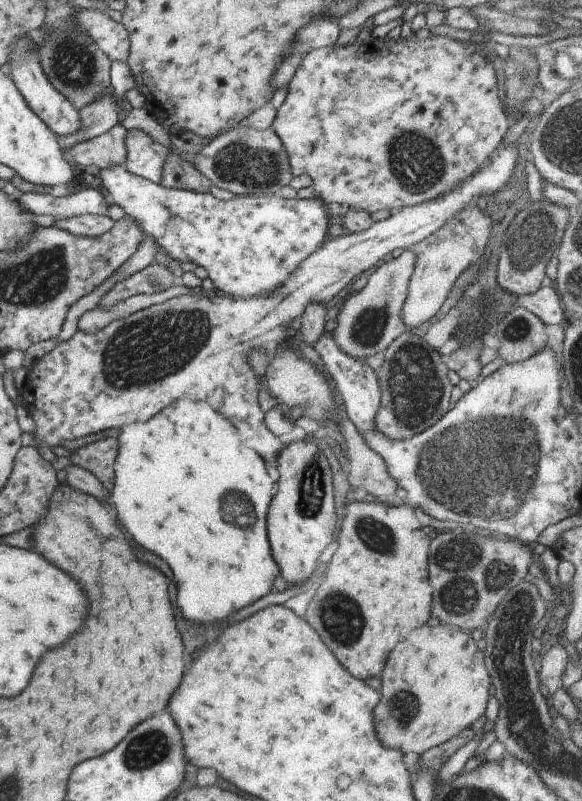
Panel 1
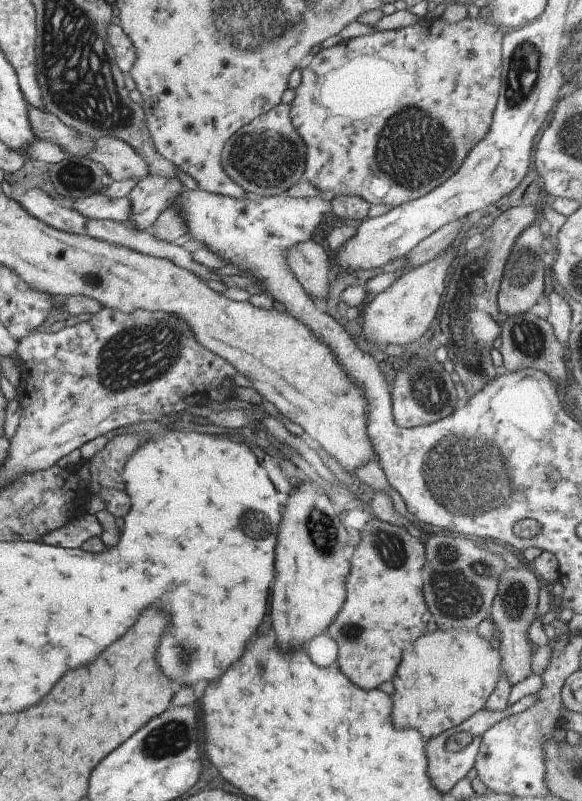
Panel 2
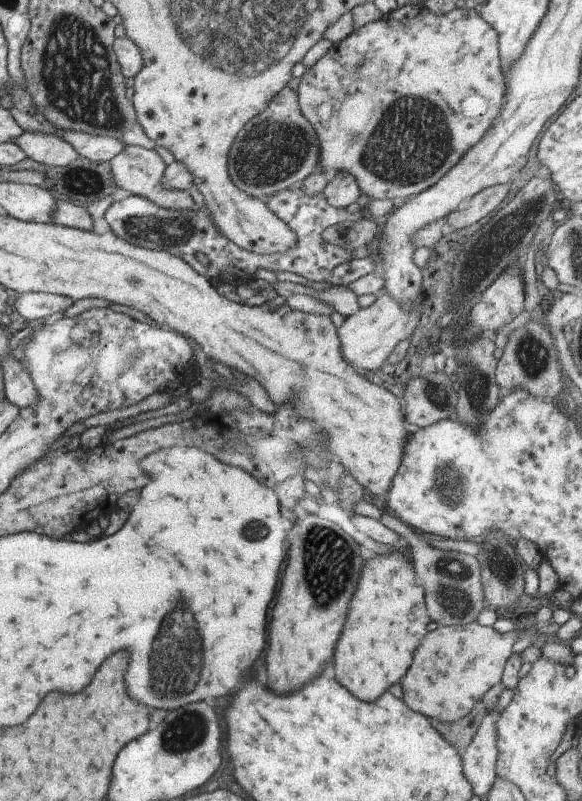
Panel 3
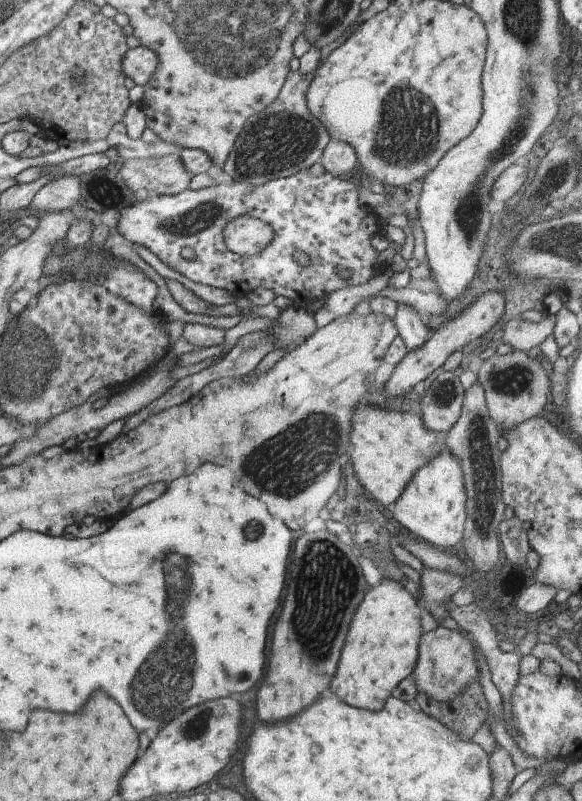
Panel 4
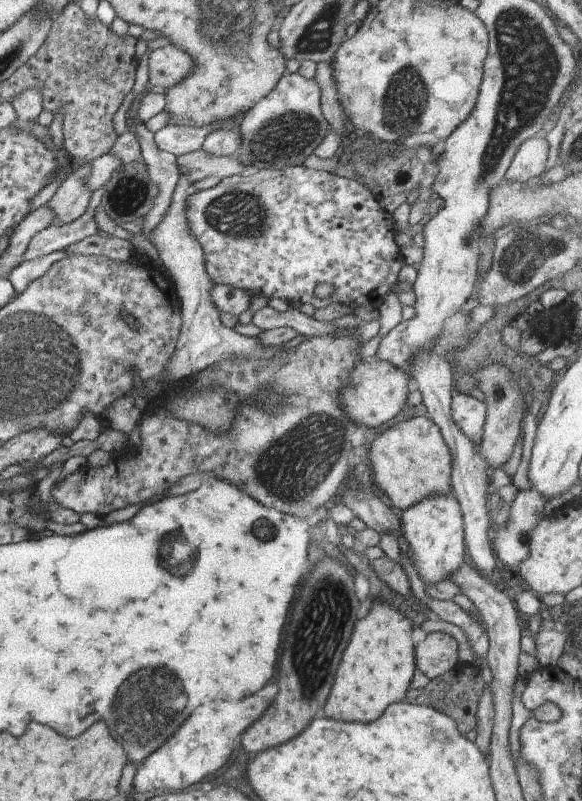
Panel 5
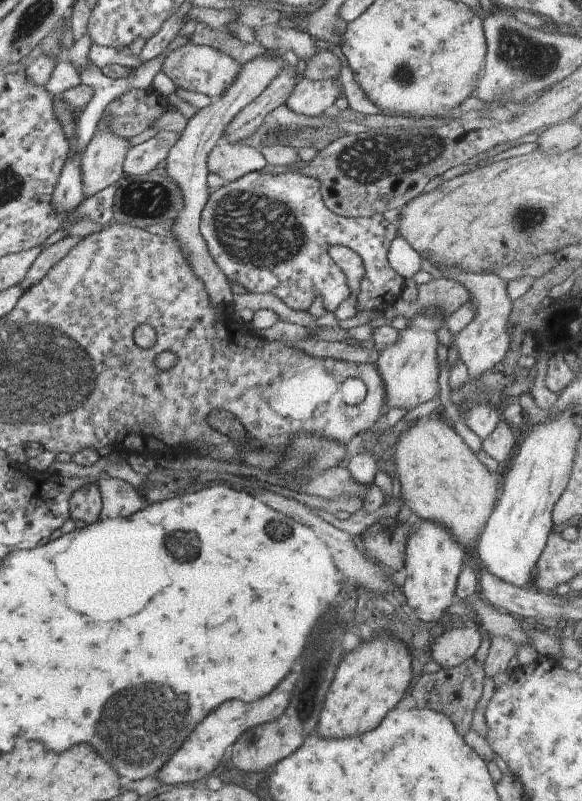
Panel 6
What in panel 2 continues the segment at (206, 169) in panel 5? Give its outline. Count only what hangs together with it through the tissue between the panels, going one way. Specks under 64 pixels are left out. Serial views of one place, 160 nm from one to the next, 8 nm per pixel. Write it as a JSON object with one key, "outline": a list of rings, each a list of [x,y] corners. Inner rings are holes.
{"outline":[[[105,136],[93,141],[93,150],[86,158],[101,164],[112,181],[141,180],[149,175],[149,164],[123,140]],[[173,206],[165,208],[157,216],[150,231],[157,240],[169,242],[174,246],[181,247],[185,242],[191,240],[189,232],[185,230],[185,224],[183,224],[183,220],[179,216],[179,210],[173,208]]]}

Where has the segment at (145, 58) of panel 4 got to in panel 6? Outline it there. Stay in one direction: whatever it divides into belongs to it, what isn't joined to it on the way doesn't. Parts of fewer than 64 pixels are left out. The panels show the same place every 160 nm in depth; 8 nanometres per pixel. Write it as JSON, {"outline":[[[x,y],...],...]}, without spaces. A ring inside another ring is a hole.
{"outline":[[[186,43],[175,48],[161,60],[160,70],[171,80],[175,88],[201,92],[205,96],[219,96],[232,83],[240,69],[232,58],[208,46]]]}

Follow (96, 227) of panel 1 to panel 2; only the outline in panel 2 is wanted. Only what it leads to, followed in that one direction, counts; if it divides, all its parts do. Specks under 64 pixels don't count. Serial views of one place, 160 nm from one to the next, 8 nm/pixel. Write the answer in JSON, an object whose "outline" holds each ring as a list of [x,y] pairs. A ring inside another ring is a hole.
{"outline":[[[27,188],[24,194],[15,196],[13,200],[21,206],[21,210],[25,210],[50,228],[85,235],[87,219],[79,212],[61,206],[57,198],[51,198],[42,189]]]}

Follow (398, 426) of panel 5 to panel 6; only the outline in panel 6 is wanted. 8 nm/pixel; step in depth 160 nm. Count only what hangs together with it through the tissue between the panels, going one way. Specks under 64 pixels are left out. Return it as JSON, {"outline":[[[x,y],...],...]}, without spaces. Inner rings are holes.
{"outline":[[[421,418],[417,420],[413,426],[407,428],[404,432],[402,432],[397,438],[396,443],[394,444],[395,450],[393,450],[392,461],[393,468],[395,468],[397,480],[399,480],[400,486],[400,494],[402,496],[404,506],[410,510],[413,519],[425,519],[426,521],[435,521],[436,523],[441,523],[446,526],[446,529],[450,532],[450,535],[456,540],[457,543],[462,546],[475,544],[477,536],[479,536],[483,525],[486,523],[488,516],[491,514],[491,508],[493,508],[496,503],[497,496],[499,494],[499,489],[497,488],[497,480],[496,477],[499,477],[499,470],[496,474],[488,474],[487,470],[483,468],[481,463],[477,460],[475,454],[471,453],[471,450],[453,428],[447,426],[443,420],[439,418]]]}

